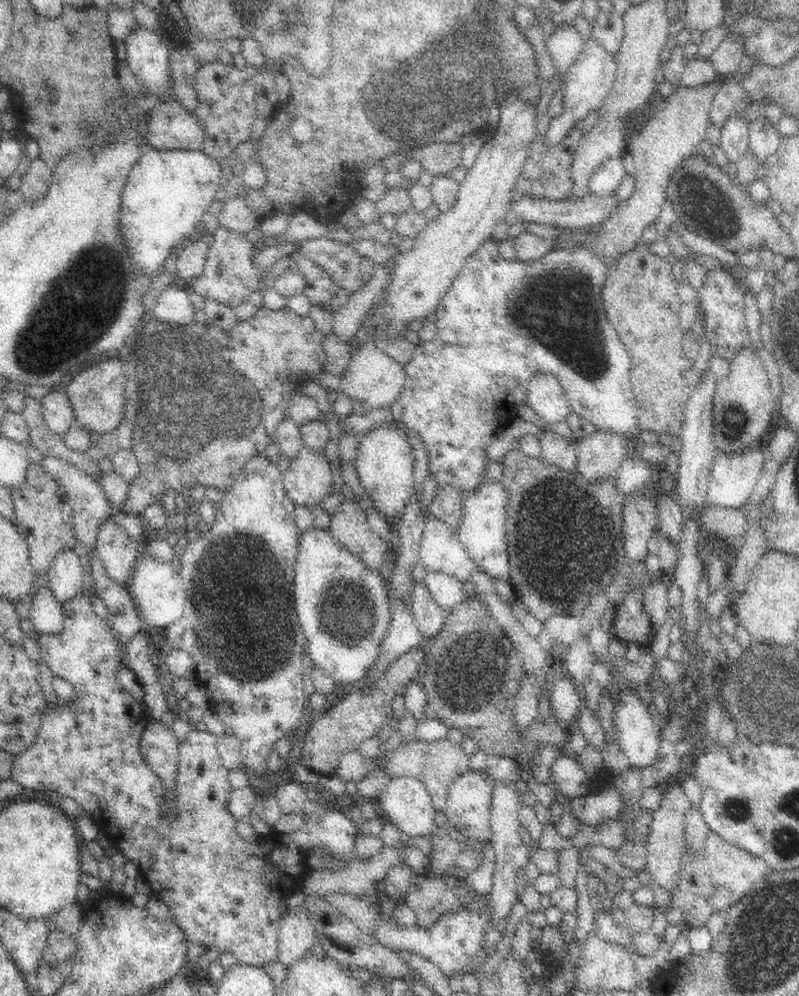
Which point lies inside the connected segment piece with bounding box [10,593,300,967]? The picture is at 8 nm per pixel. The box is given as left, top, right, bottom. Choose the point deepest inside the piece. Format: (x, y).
(87, 748)

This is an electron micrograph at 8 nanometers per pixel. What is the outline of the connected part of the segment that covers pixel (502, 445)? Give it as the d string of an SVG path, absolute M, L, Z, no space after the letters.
M520 419L514 420L510 426L501 432L490 444L488 453L490 453L490 460L502 459L510 452L516 452L520 449L520 442L523 438L529 436L540 437L547 428L539 429L532 423L526 423Z

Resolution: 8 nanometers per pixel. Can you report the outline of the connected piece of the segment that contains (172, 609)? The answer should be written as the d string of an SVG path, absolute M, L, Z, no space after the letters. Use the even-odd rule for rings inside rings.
M144 558L138 564L136 572L133 572L132 577L125 584L146 628L150 628L150 626L166 628L182 616L186 594L178 573L179 570L174 572L170 568L170 564L158 564L158 562L154 564L152 558L148 562Z

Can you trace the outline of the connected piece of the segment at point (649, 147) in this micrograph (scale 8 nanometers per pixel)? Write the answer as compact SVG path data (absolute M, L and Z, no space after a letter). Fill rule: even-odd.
M716 78L697 87L678 86L667 101L658 103L640 133L628 136L624 142L624 154L631 156L636 166L630 198L621 202L603 218L603 221L589 229L559 227L554 249L572 252L576 248L585 248L599 258L600 262L612 260L632 250L642 231L659 221L662 203L667 200L665 190L672 171L684 159L692 156L698 144L707 138L711 124L709 112L714 96L720 90L721 83L727 81L724 78Z

